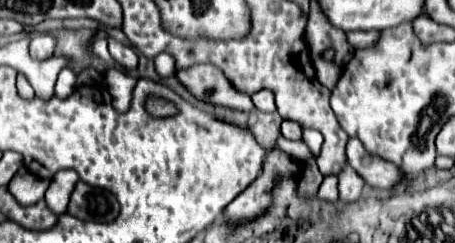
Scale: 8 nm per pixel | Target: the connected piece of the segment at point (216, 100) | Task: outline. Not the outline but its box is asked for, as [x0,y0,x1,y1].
[178,64,254,112]

